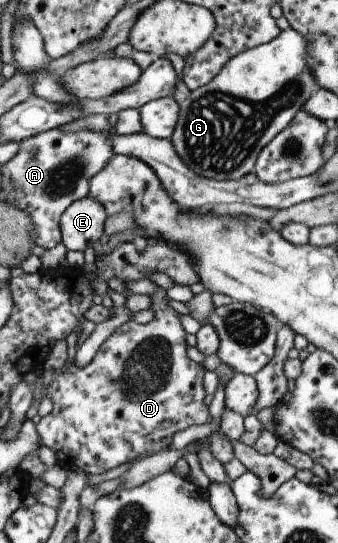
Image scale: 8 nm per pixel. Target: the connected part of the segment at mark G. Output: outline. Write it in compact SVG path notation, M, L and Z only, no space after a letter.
M287 28L269 42L227 59L207 84L189 91L189 95L178 104L177 122L168 139L179 160L200 177L216 181L238 181L253 172L261 149L291 122L301 105L318 89L307 68L305 55L305 39L297 31Z

